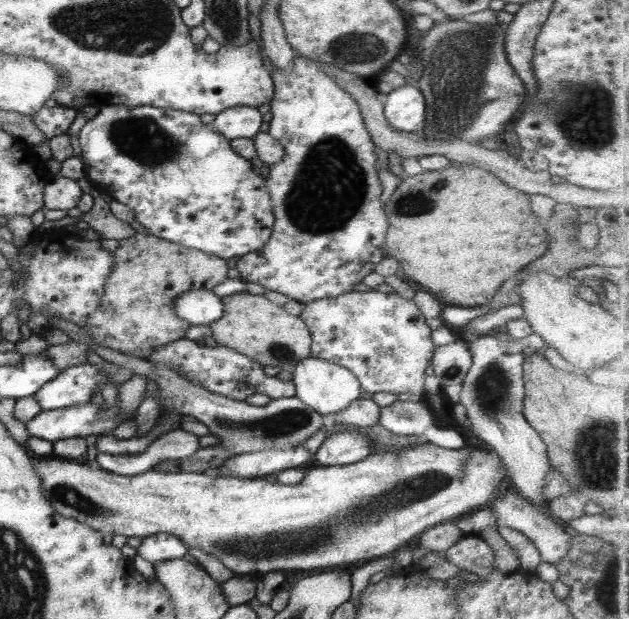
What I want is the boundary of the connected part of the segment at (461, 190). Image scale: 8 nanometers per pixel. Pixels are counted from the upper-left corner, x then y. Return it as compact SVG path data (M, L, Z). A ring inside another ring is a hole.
M460 164L457 168L449 167L437 172L425 172L409 178L403 176L395 190L385 200L385 212L388 227L384 236L382 249L386 252L387 257L393 257L399 264L399 268L407 278L411 278L415 284L421 284L425 290L429 290L439 302L443 304L453 304L459 307L474 307L485 305L486 302L493 296L493 292L497 292L497 288L503 284L503 280L511 278L519 268L524 269L528 262L537 260L545 250L547 250L547 233L542 225L537 221L533 222L533 213L529 210L529 196L525 198L525 193L506 186L491 174L485 172L473 164Z

